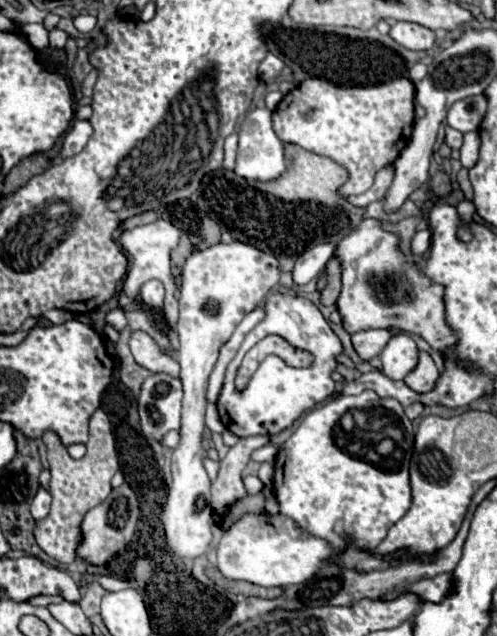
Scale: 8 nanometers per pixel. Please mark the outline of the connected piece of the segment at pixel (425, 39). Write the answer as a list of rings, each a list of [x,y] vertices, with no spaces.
[[[395,22],[391,26],[389,36],[409,48],[409,50],[431,50],[433,42],[435,42],[435,32],[421,26],[421,24],[413,24],[413,22]]]

